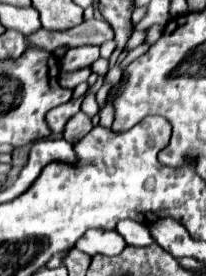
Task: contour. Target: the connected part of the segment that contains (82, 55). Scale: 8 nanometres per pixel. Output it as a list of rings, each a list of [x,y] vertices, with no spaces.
[[[77,46],[69,48],[61,60],[61,70],[79,70],[83,66],[91,66],[99,58],[99,46]]]

